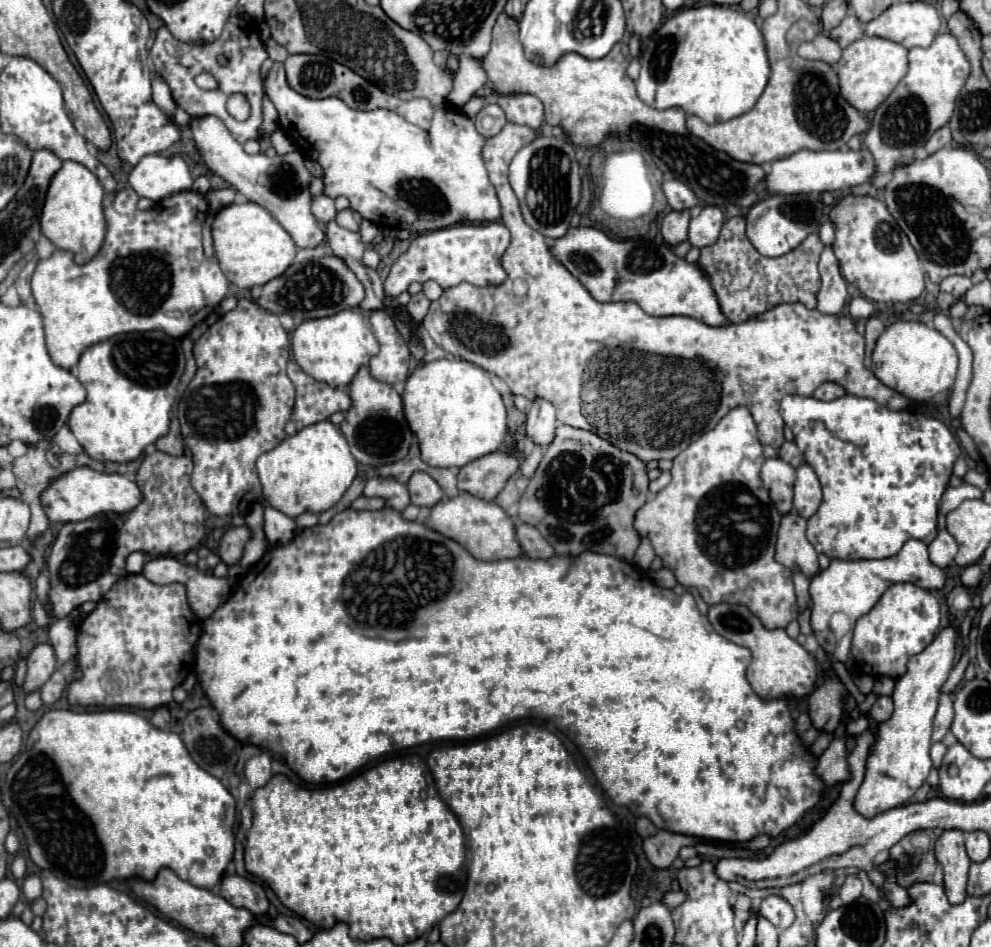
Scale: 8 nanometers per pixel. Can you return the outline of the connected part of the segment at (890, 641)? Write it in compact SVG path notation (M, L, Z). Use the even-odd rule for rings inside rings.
M894 583L878 599L878 603L856 621L852 637L852 655L860 669L868 675L886 675L898 679L906 673L910 655L916 655L934 639L940 627L940 603L938 599L912 583Z

